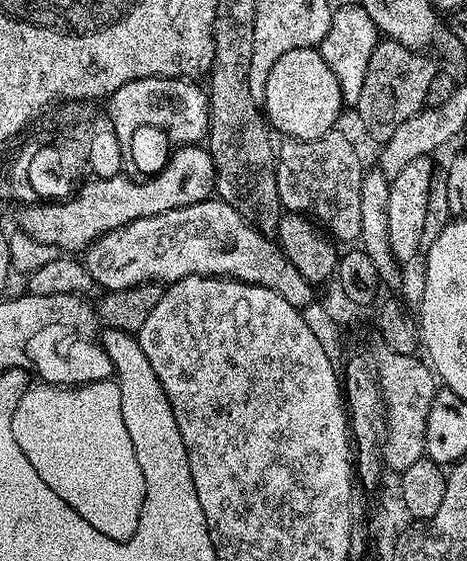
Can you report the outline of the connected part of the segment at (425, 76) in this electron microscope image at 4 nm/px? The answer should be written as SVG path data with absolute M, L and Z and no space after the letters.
M386 38L380 39L369 58L369 70L365 70L365 82L361 86L361 98L357 105L360 122L376 142L393 138L401 122L413 118L413 114L425 107L429 82L433 82L436 70L436 61L430 55L414 52Z

